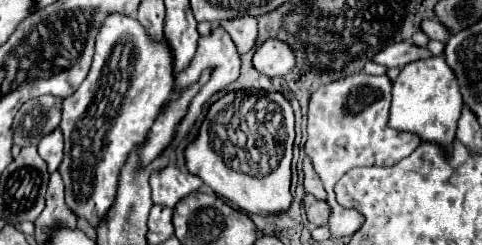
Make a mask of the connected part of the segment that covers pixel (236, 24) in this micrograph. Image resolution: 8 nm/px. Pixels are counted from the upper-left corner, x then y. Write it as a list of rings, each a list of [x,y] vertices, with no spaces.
[[[237,17],[221,23],[227,33],[231,35],[233,43],[237,45],[237,51],[245,55],[249,49],[253,49],[257,39],[257,19],[255,17]]]

